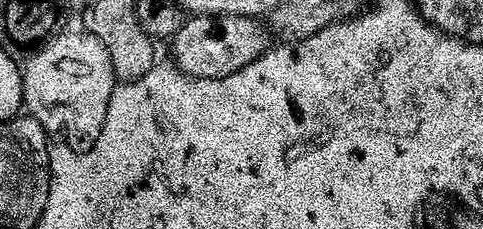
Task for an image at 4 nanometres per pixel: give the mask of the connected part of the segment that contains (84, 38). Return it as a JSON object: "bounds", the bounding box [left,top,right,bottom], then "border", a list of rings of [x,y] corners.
{"bounds":[22,34,116,144],"border":[[[61,34],[51,37],[25,63],[22,75],[24,106],[29,117],[35,118],[47,135],[66,134],[65,141],[70,144],[78,140],[94,142],[102,135],[110,115],[110,101],[116,89],[114,65],[108,48],[91,34]]]}

